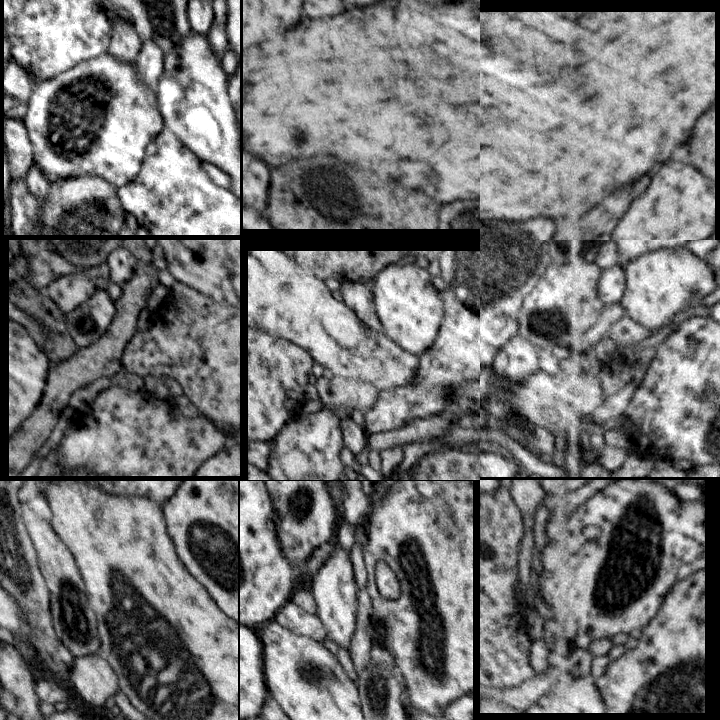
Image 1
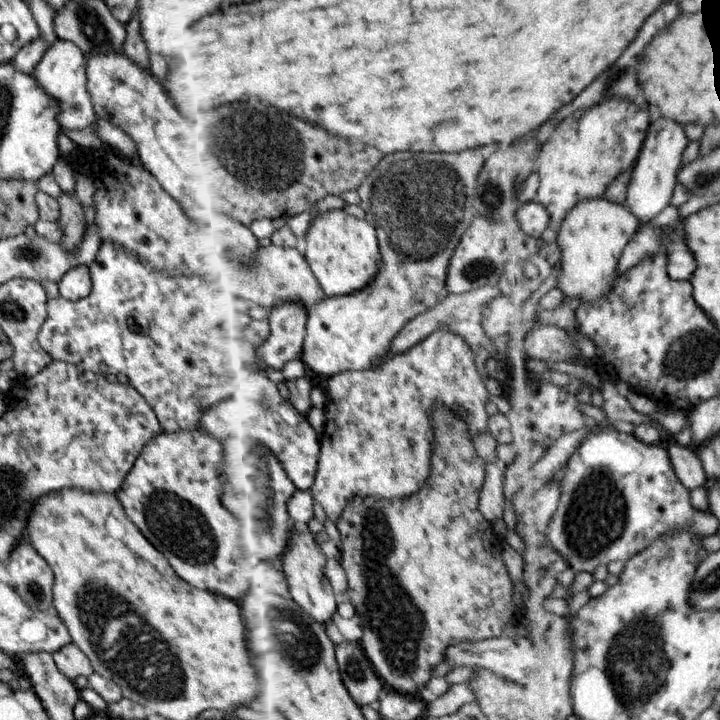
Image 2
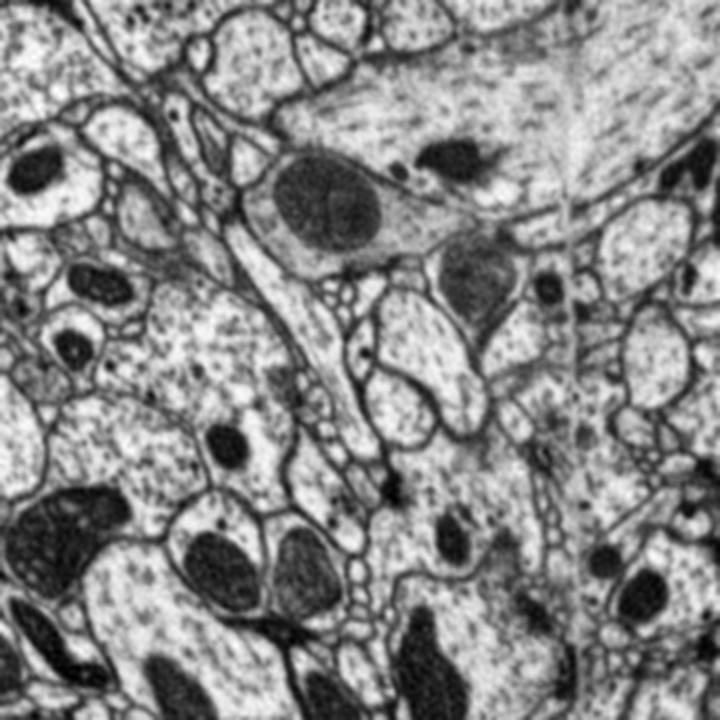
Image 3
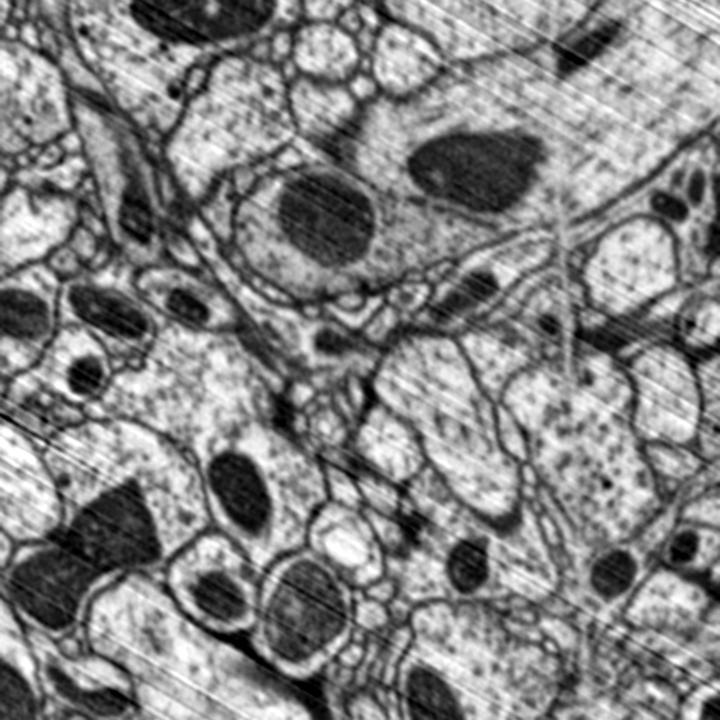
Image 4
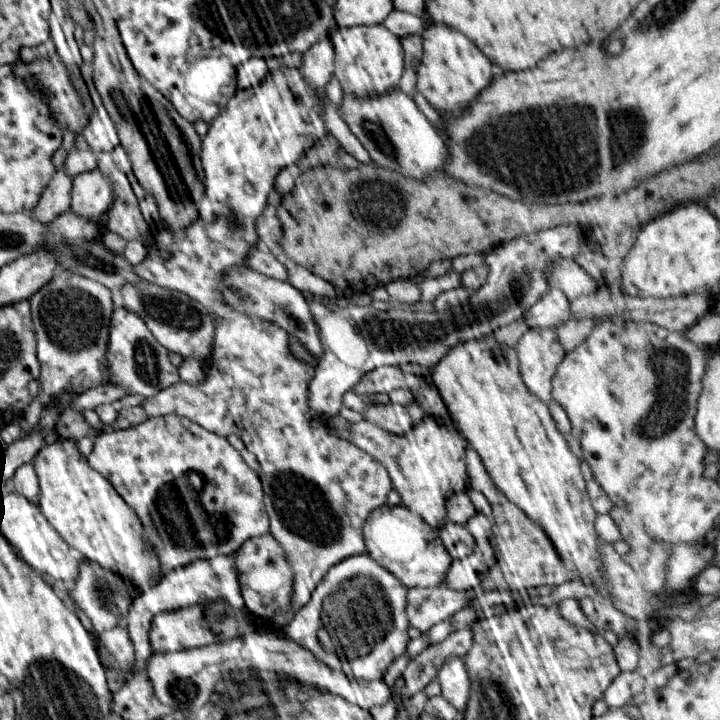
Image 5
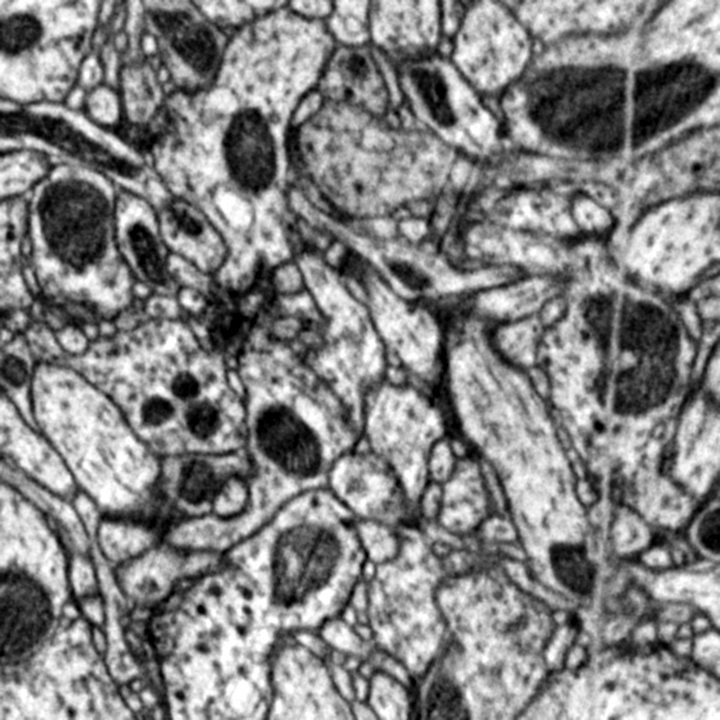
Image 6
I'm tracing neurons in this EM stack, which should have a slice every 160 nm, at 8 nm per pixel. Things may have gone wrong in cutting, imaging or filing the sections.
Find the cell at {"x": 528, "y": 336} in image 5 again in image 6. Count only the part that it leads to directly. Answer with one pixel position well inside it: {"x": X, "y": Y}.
{"x": 517, "y": 340}

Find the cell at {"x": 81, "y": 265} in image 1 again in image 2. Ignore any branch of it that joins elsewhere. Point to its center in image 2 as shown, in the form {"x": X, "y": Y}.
{"x": 11, "y": 204}

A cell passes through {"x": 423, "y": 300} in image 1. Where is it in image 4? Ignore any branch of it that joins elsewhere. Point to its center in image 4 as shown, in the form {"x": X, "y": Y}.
{"x": 423, "y": 378}

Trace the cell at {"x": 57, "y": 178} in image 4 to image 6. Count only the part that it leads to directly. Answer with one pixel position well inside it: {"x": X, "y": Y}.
{"x": 103, "y": 105}

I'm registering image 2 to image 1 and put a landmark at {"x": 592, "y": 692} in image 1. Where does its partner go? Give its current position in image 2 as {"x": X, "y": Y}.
{"x": 570, "y": 630}

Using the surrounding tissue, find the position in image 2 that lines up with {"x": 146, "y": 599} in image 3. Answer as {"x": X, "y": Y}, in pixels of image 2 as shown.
{"x": 101, "y": 559}

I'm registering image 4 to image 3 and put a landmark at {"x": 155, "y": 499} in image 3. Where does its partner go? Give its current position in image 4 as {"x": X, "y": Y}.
{"x": 158, "y": 525}

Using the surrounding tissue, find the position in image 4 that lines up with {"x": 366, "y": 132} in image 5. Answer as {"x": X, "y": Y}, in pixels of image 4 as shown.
{"x": 319, "y": 140}

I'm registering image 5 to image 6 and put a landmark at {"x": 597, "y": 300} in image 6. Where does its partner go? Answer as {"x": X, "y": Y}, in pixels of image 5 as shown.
{"x": 599, "y": 334}

